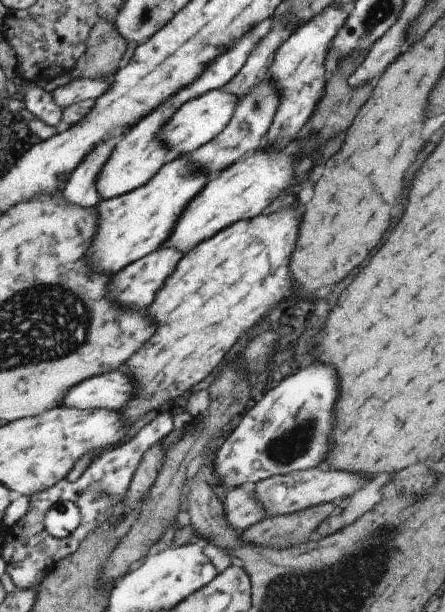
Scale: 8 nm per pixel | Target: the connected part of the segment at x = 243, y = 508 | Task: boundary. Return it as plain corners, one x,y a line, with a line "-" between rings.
244,486
230,490
230,495
226,497
226,517
227,522
242,533
268,515
265,507
255,498
253,486

